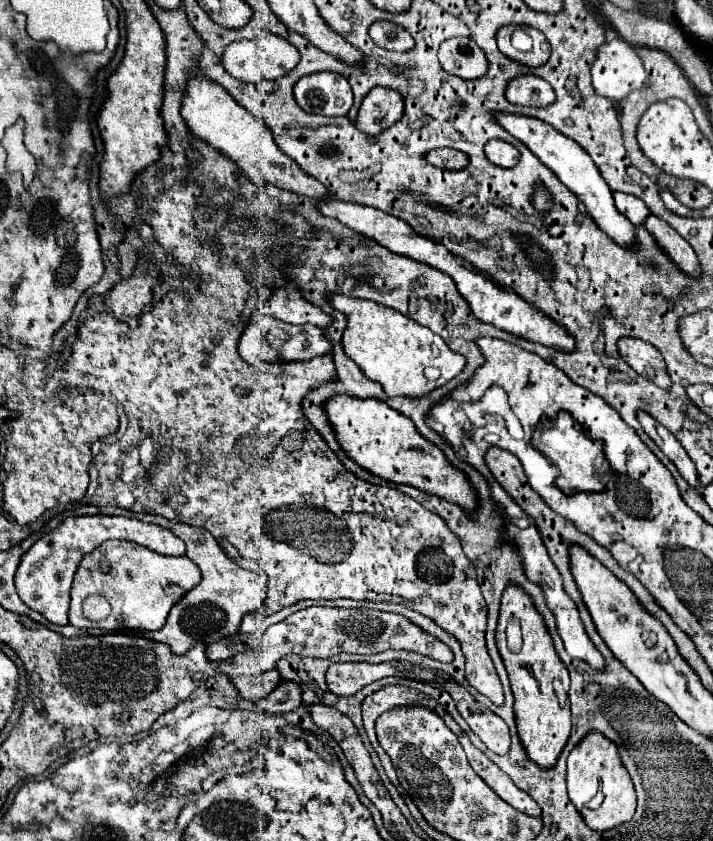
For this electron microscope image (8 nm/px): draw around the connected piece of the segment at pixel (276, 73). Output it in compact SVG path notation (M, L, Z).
M263 31L259 37L243 39L243 41L235 41L231 45L227 45L223 51L223 57L221 57L221 65L225 67L225 71L245 83L259 83L259 79L283 77L297 63L299 63L299 51L289 41L285 41L279 35L273 35L271 31Z

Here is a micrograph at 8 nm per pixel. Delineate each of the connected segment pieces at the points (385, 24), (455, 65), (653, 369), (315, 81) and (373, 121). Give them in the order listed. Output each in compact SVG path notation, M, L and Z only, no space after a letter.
M377 21L369 27L369 37L373 43L387 51L409 51L415 43L413 37L399 25L389 21Z
M453 37L443 41L439 47L439 63L447 73L467 81L479 79L487 71L485 53L469 37Z
M625 337L617 341L617 349L619 349L619 355L625 359L625 363L629 363L631 369L635 369L639 375L647 379L653 379L657 387L667 389L669 385L673 385L667 375L663 355L651 343L645 343L633 337Z
M339 73L305 75L295 83L293 95L303 111L323 117L347 115L353 105L351 85Z
M373 87L357 113L355 127L365 135L379 135L389 129L403 115L403 99L397 91L385 87Z

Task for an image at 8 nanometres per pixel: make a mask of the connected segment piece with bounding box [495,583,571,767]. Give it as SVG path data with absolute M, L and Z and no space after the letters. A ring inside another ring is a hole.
M509 583L509 587L505 587L505 591L503 591L495 639L497 639L497 649L507 667L511 689L515 695L515 717L517 717L517 731L519 731L521 743L525 745L529 759L533 759L539 767L551 767L551 765L555 765L555 761L571 733L569 707L559 705L555 693L553 693L551 681L555 677L561 677L561 681L565 681L565 687L567 687L569 671L561 663L555 647L553 647L553 639L545 627L545 621L543 621L541 613L533 607L531 595L527 591L521 591L521 587L517 587L517 583ZM511 619L517 619L521 623L523 647L519 653L509 651L509 647L507 647L505 629Z

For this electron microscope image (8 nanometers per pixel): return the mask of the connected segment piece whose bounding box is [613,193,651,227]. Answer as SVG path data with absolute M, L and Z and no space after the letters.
M613 193L615 197L615 207L633 223L633 225L643 225L645 219L651 215L651 211L647 209L647 205L637 199L635 195L627 195L627 193Z

